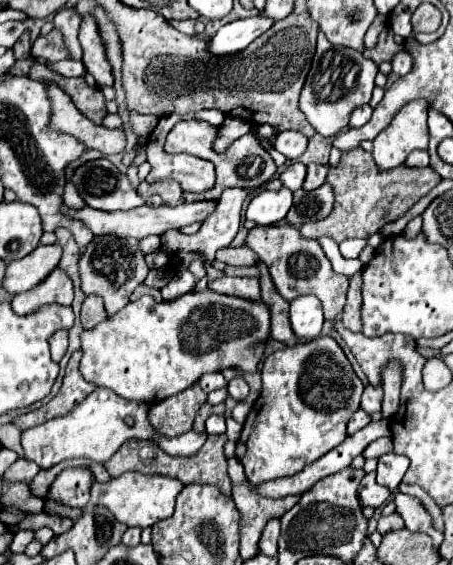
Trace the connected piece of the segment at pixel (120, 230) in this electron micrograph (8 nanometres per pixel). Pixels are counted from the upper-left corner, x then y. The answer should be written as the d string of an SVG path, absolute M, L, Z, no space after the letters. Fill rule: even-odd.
M199 201L199 203L185 203L185 205L177 205L177 207L169 207L169 205L161 205L161 207L137 207L133 211L115 211L115 213L107 213L107 211L97 211L91 207L85 207L81 211L73 211L69 207L63 205L63 213L81 219L95 235L117 235L117 237L137 237L143 239L147 235L163 235L169 229L181 229L185 225L191 223L201 223L213 209L217 207L215 201Z

